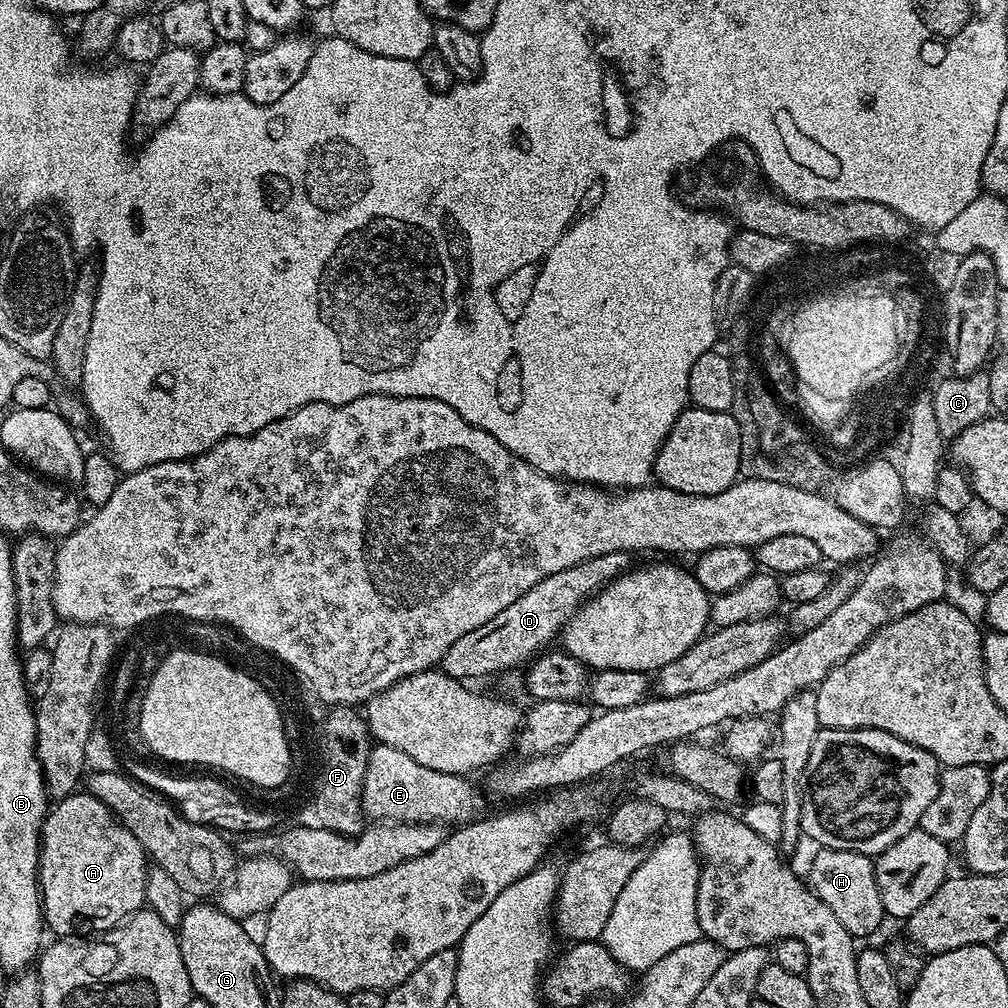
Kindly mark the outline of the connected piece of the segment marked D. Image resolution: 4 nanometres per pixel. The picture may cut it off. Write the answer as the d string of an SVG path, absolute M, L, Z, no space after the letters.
M627 552L602 554L598 558L590 558L578 566L570 566L570 570L558 570L558 574L550 574L550 578L542 578L538 586L530 586L522 598L510 602L506 610L494 614L490 622L482 622L478 630L470 630L470 634L462 634L438 665L439 671L450 678L461 682L473 682L483 676L492 676L506 668L516 667L522 660L529 661L541 650L547 649L552 639L563 631L569 618L576 613L585 600L595 596L601 588L612 583L630 567L630 556Z

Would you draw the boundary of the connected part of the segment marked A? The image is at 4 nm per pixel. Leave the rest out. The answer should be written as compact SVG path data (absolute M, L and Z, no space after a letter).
M77 790L71 796L55 801L44 819L44 829L40 831L40 903L44 905L47 931L53 932L51 935L56 938L109 932L133 912L145 907L149 867L149 857L138 838L134 838L127 826L117 820L107 804L84 790Z

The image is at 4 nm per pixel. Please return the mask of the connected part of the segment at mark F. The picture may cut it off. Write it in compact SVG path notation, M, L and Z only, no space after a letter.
M352 706L333 707L325 720L320 752L312 758L306 776L302 776L302 780L312 786L306 798L308 808L302 809L298 818L302 826L328 829L349 837L363 831L366 820L360 794L371 749L372 737L363 715Z

